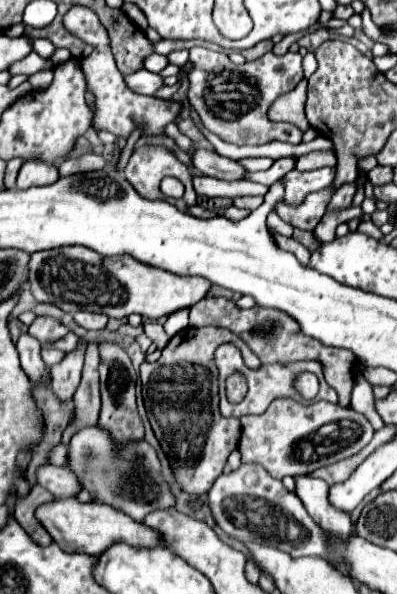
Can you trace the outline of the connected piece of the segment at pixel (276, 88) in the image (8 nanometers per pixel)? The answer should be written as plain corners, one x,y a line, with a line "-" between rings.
192,48
190,62
194,68
188,76
188,98
206,130
232,144
266,144
270,140
300,144
302,132
296,126
288,122
272,122
268,118
268,110
274,100
294,90
304,78
302,56
298,52
288,52
282,58
260,58
236,66
224,52

